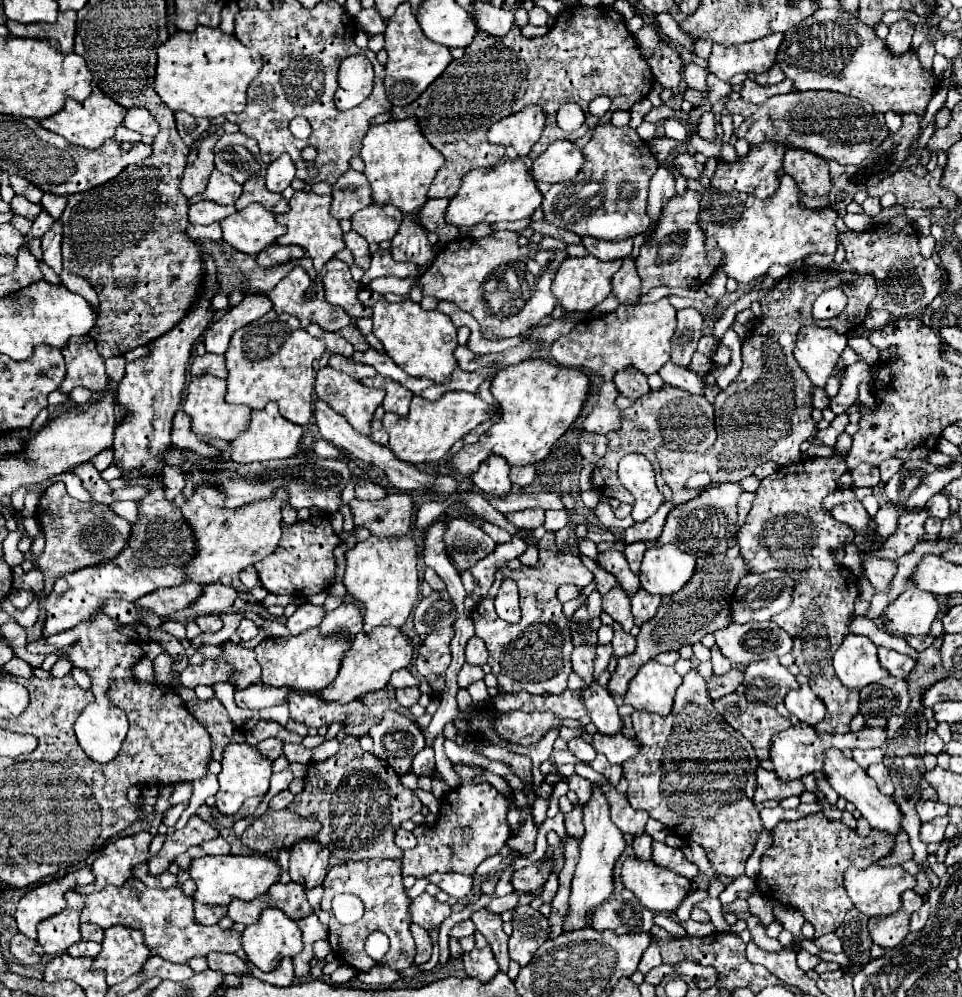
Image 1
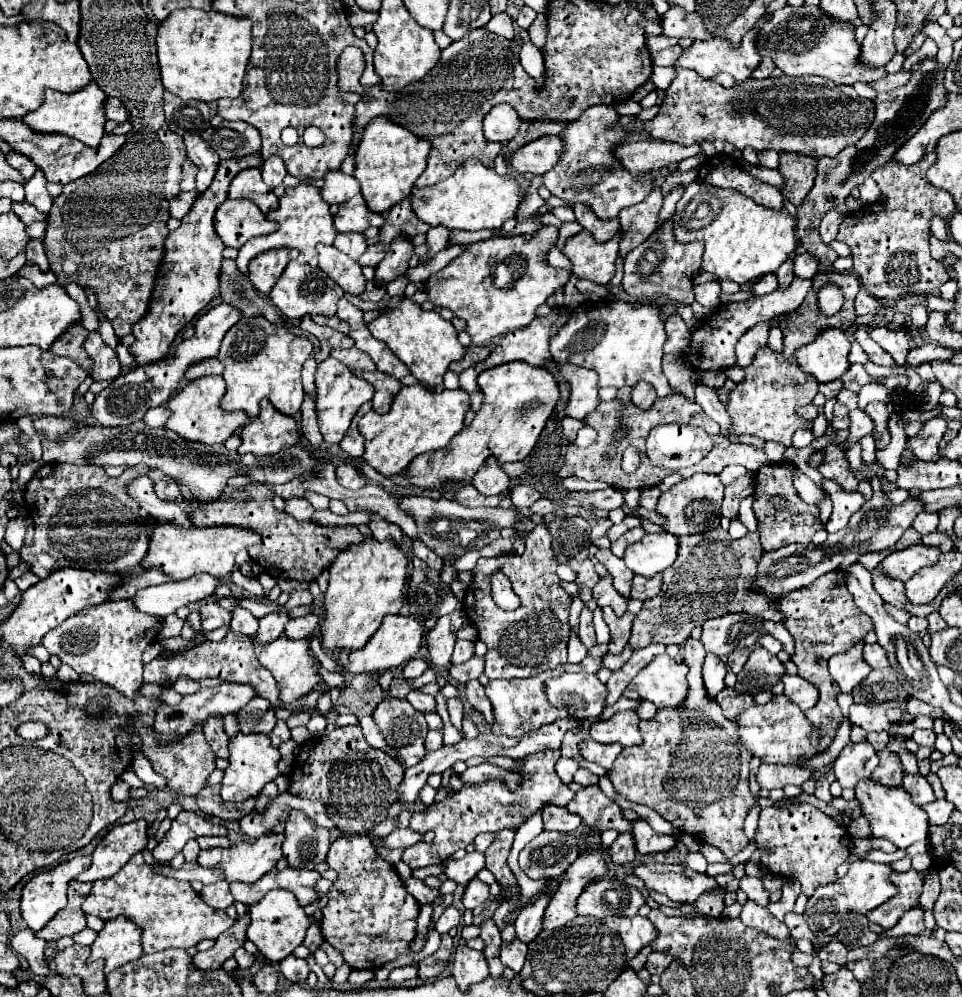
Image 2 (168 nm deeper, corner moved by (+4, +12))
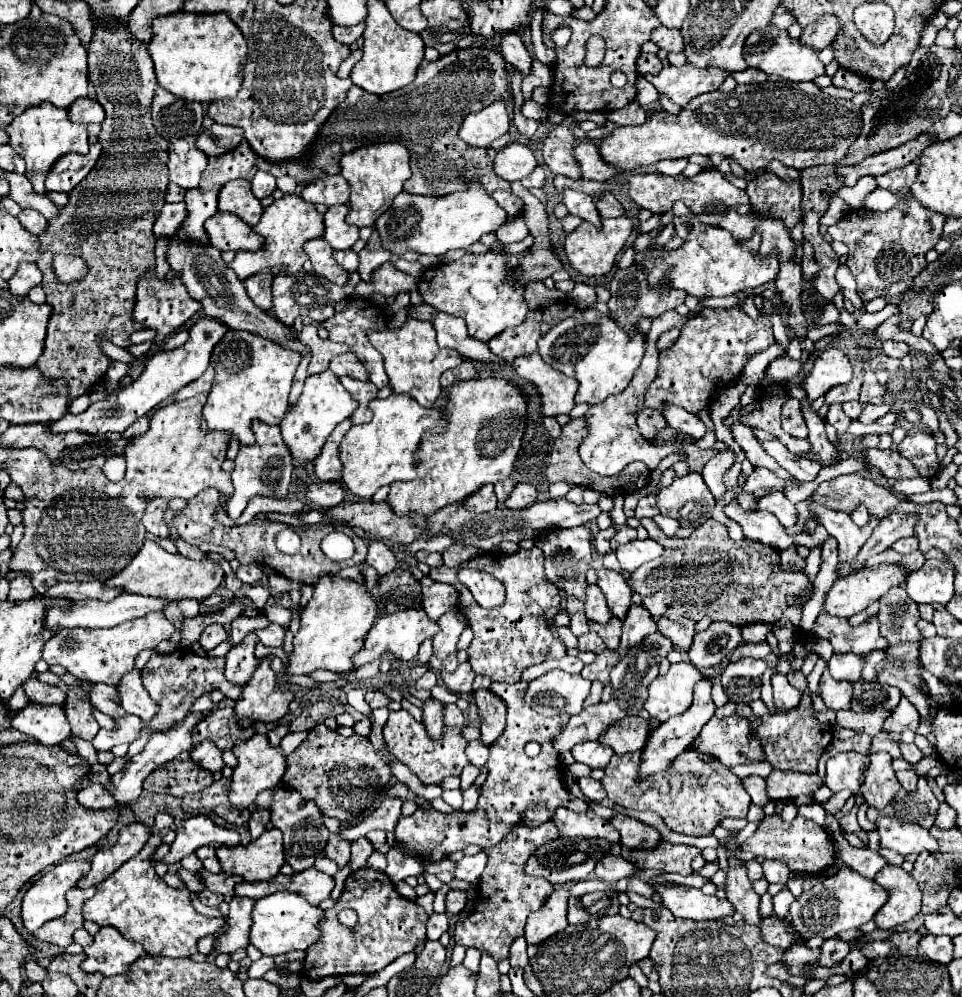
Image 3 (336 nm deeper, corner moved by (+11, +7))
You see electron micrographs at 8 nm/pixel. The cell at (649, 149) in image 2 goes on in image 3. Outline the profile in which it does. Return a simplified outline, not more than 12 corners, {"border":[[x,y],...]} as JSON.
{"border":[[579,143],[575,161],[583,179],[609,181],[619,175],[595,143]]}

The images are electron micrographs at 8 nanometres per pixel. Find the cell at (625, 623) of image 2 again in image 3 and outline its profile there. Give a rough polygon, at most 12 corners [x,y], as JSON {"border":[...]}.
{"border":[[611,617],[609,623],[599,625],[589,621],[595,631],[609,649],[619,647],[621,621]]}

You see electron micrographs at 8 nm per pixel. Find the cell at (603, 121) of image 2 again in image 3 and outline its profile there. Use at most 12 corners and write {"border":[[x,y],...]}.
{"border":[[573,117],[543,141],[543,163],[553,175],[579,181]]}

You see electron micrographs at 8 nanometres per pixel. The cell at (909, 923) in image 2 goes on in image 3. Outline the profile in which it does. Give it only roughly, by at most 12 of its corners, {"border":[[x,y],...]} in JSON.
{"border":[[895,931],[889,939],[899,951],[917,947],[921,935],[917,931]]}

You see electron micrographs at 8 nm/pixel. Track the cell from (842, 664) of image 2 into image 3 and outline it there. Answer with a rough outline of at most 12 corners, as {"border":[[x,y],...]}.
{"border":[[825,671],[819,697],[833,711],[849,709],[853,687]]}

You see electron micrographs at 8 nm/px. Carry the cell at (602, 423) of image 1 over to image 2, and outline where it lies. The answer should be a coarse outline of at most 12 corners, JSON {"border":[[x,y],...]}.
{"border":[[560,366],[572,390],[566,414],[584,420],[600,404],[598,374]]}

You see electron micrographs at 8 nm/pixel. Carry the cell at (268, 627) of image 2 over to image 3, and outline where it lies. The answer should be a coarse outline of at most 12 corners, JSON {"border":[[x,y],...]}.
{"border":[[257,635],[225,655],[227,681],[243,687],[257,669]]}

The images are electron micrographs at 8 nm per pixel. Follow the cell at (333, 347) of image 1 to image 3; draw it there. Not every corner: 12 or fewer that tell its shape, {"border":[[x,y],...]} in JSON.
{"border":[[313,325],[297,339],[311,349],[309,375],[325,371],[331,357],[349,351],[347,345],[321,339]]}

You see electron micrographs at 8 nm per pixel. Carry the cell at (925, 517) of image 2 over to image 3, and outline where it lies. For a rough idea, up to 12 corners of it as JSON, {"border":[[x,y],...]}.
{"border":[[917,537],[899,539],[893,549],[901,555],[917,549]]}

